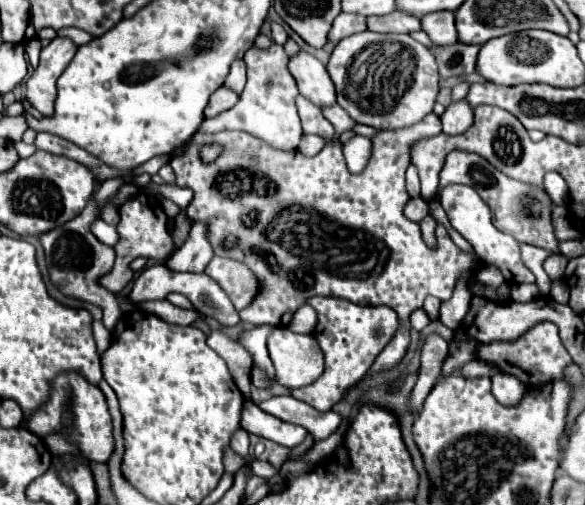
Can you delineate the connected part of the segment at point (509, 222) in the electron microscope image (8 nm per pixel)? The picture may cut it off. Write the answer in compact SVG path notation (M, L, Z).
M460 150L450 152L450 156L446 158L446 164L440 172L440 186L436 194L440 194L440 190L450 184L466 184L466 186L478 188L480 198L484 198L484 202L492 210L492 222L496 224L498 230L512 234L518 242L534 244L534 246L558 252L558 240L554 238L554 232L550 226L552 202L542 190L534 190L532 186L526 186L518 180L504 176L488 160L484 160L478 154L460 152Z

